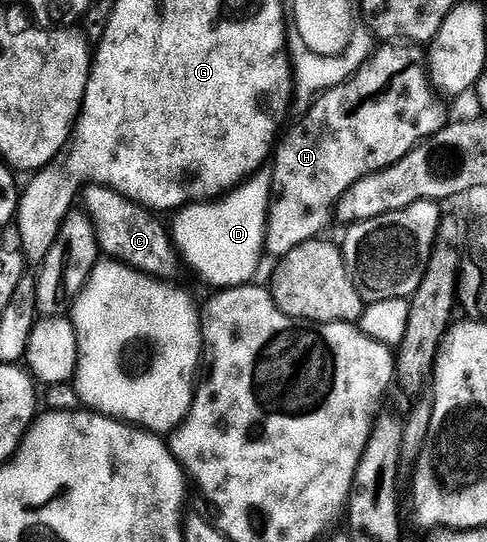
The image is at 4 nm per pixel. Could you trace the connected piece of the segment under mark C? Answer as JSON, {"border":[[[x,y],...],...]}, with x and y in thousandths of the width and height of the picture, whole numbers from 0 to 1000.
{"border":[[[179,341],[164,358],[164,380],[179,400],[185,402],[187,417],[195,428],[195,443],[201,446],[203,463],[211,470],[224,472],[236,483],[251,483],[275,498],[290,498],[296,506],[306,506],[318,513],[335,517],[355,515],[355,506],[370,496],[370,474],[359,459],[359,452],[345,430],[343,419],[331,417],[322,410],[318,397],[300,382],[273,373],[269,365],[259,365],[253,358],[242,358],[236,351],[224,351],[218,343]]]}

